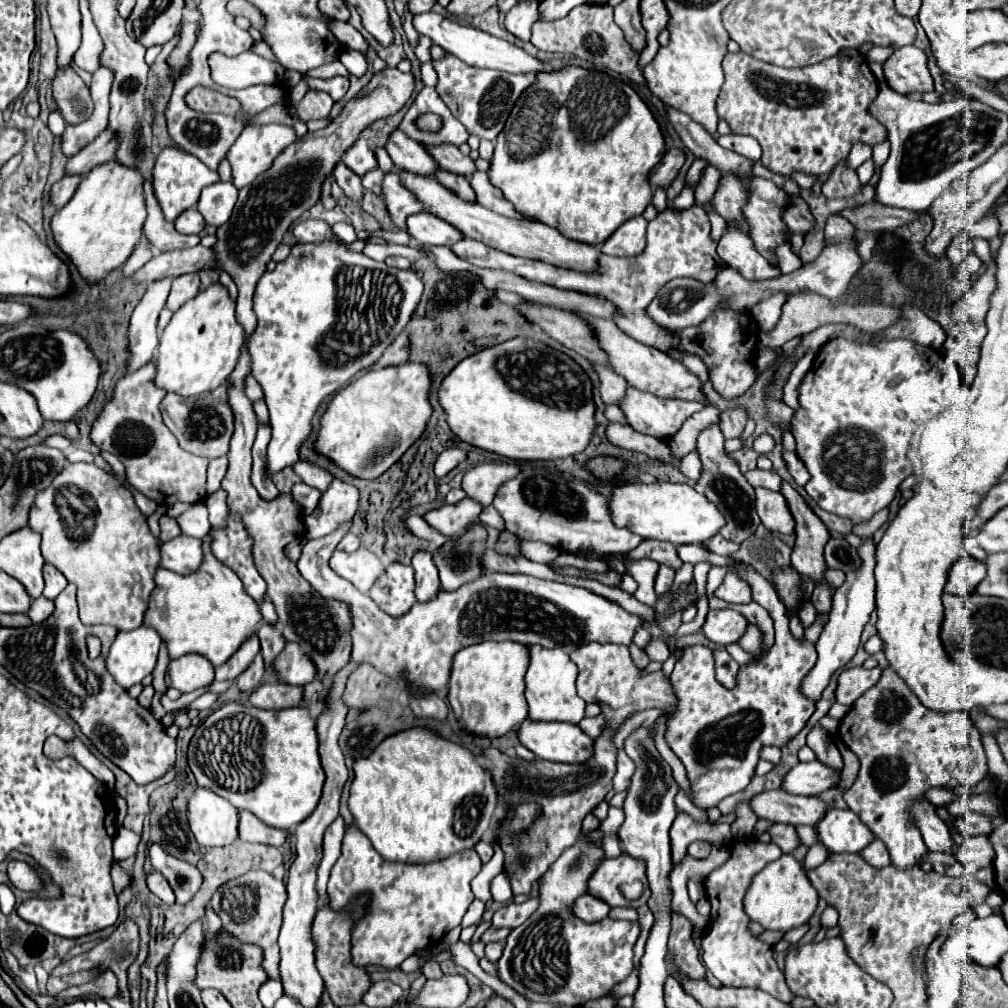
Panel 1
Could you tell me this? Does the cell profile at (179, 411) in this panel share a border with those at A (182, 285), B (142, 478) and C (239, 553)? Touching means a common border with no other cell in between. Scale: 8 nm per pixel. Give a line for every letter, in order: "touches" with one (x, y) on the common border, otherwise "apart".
A: apart
B: touches (176, 435)
C: apart

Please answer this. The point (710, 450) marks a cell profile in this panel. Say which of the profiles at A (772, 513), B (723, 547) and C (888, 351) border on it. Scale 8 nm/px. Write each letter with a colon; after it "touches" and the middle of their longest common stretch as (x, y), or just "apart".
A: touches (755, 506)
B: touches (728, 540)
C: apart

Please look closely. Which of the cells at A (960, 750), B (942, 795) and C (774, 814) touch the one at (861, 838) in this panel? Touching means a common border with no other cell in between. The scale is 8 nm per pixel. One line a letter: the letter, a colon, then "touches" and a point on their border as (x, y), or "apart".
A: touches (863, 822)
B: apart
C: touches (823, 816)

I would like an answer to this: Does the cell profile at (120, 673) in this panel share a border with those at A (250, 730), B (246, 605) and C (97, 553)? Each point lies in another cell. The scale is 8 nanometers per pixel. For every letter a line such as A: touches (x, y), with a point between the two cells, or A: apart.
A: apart
B: touches (156, 632)
C: touches (131, 630)

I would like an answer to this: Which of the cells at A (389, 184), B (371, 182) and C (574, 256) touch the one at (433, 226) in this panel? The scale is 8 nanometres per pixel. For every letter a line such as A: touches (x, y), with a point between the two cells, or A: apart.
A: touches (410, 215)
B: apart
C: touches (446, 221)

